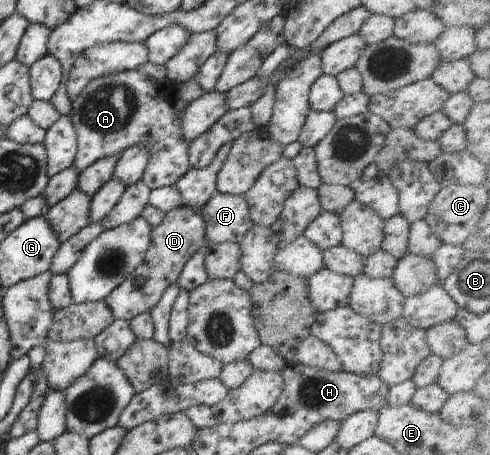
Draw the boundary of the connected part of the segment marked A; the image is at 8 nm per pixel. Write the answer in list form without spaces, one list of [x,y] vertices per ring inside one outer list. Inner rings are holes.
[[[150,61],[138,70],[116,72],[88,83],[78,98],[71,100],[72,124],[75,125],[78,150],[72,168],[78,172],[88,166],[123,153],[127,148],[144,145],[150,150],[142,180],[150,190],[175,185],[190,169],[188,144],[184,141],[180,115],[172,106],[172,84],[166,78],[166,65],[154,66]]]

